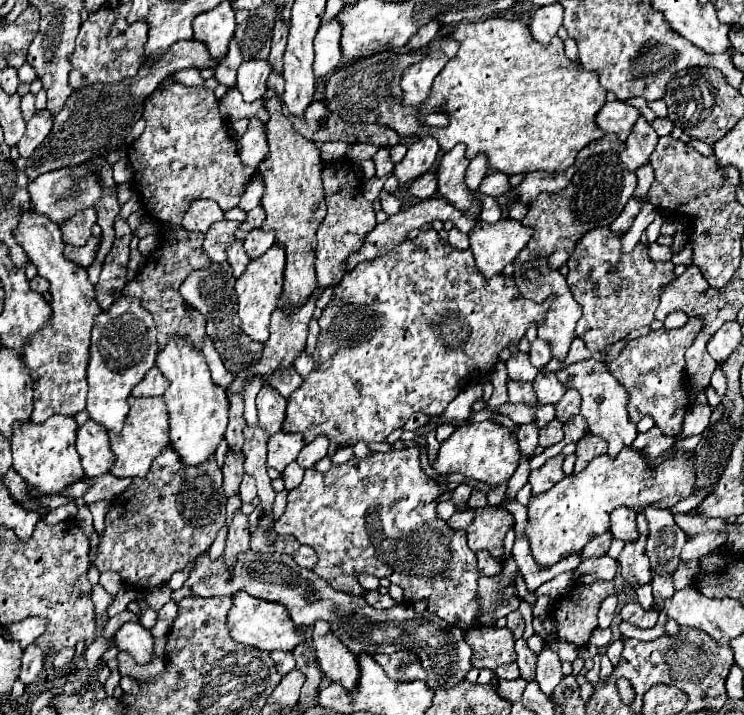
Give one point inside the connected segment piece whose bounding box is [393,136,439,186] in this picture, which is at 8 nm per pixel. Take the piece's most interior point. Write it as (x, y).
(422, 154)

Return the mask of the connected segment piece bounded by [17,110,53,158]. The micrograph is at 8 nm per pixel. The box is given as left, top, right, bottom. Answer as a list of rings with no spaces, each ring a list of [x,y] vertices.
[[[41,110],[37,112],[29,122],[27,122],[27,132],[25,136],[21,138],[17,150],[21,152],[23,158],[29,158],[37,146],[43,142],[43,138],[47,138],[47,134],[51,132],[53,128],[53,116],[47,114],[47,110]]]

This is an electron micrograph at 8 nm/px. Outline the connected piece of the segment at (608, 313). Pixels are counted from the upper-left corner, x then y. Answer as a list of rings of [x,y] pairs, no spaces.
[[[589,230],[571,254],[567,266],[567,284],[573,298],[579,302],[583,316],[577,322],[575,334],[585,340],[589,350],[605,352],[617,340],[629,334],[629,330],[649,326],[655,318],[653,312],[659,304],[663,284],[675,280],[673,262],[653,262],[647,256],[647,246],[639,244],[635,252],[623,254],[619,236],[611,230]]]

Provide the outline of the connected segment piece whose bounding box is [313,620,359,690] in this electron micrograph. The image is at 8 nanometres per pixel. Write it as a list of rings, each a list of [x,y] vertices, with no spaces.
[[[315,622],[313,626],[313,650],[319,658],[321,672],[331,682],[341,682],[349,690],[357,686],[359,666],[355,654],[351,654],[345,644],[331,632],[329,622]]]

